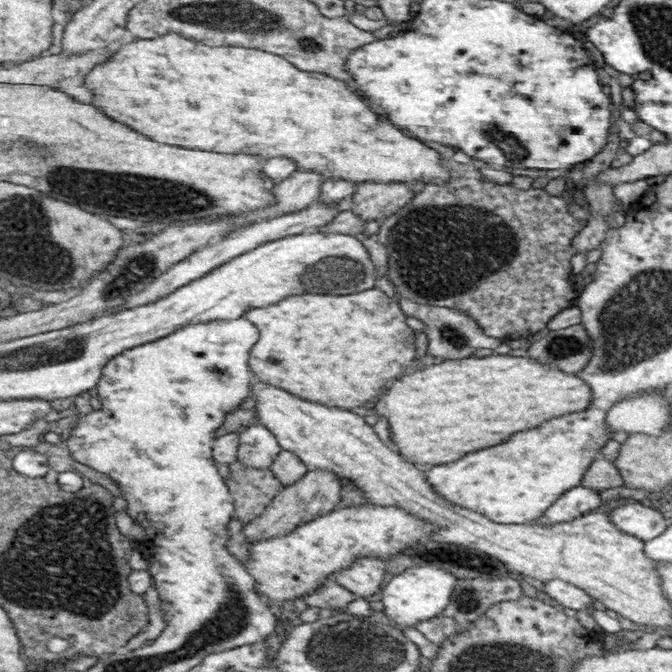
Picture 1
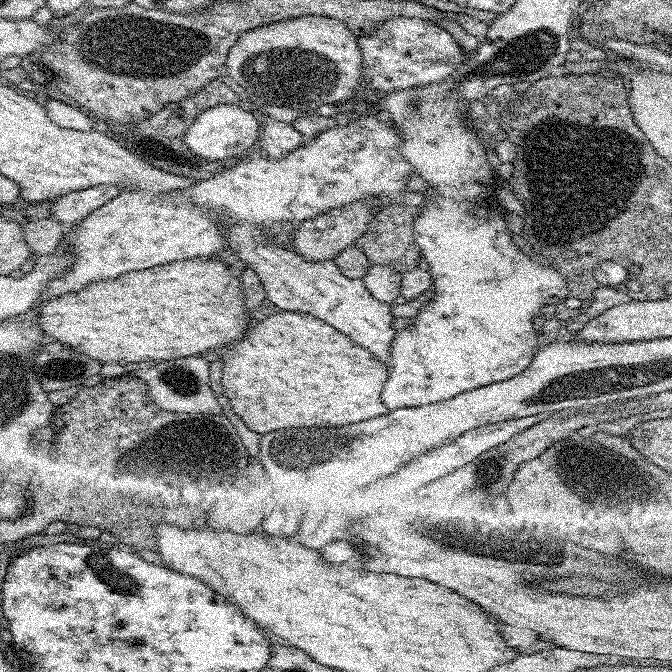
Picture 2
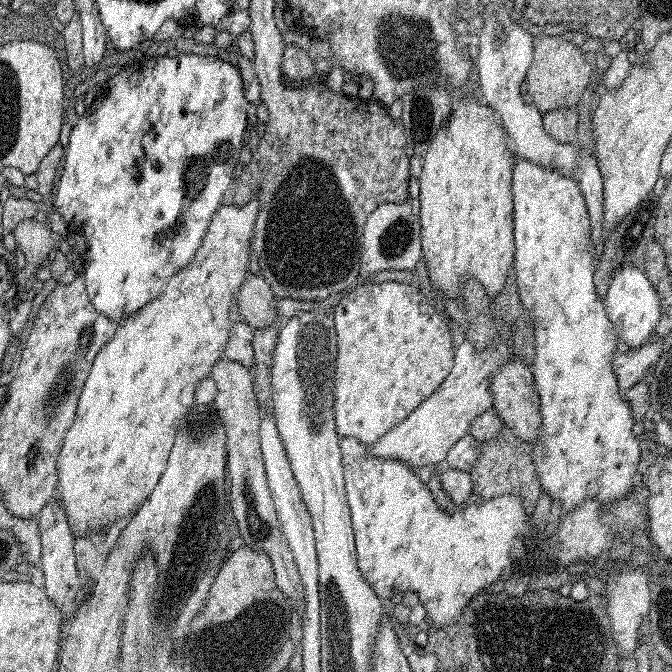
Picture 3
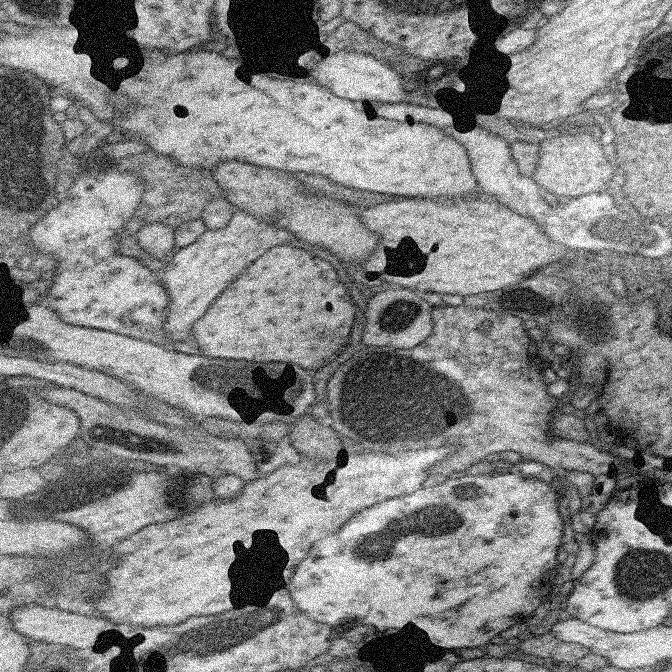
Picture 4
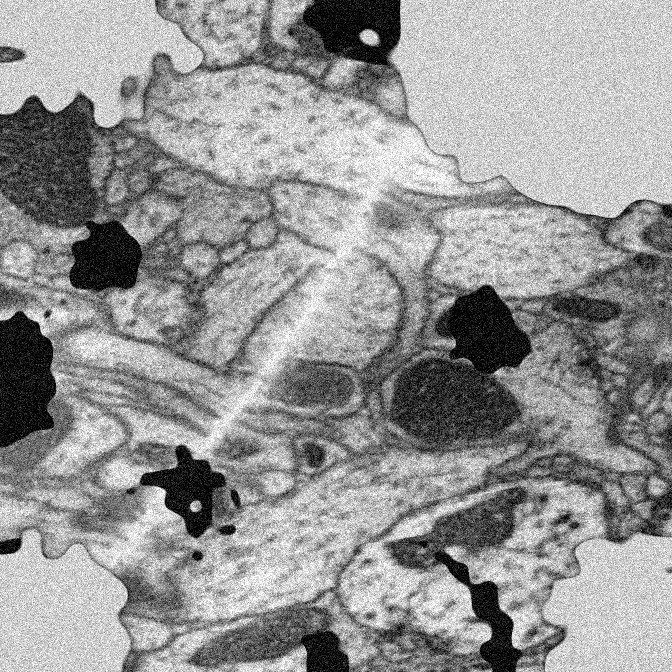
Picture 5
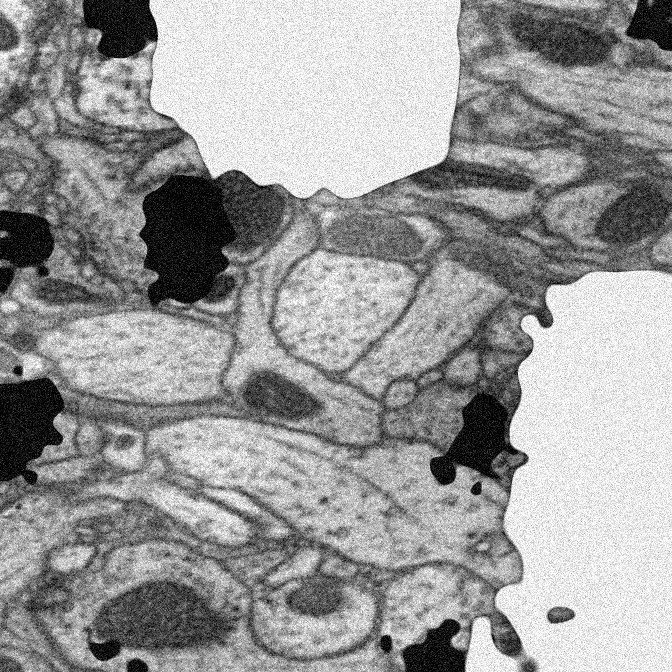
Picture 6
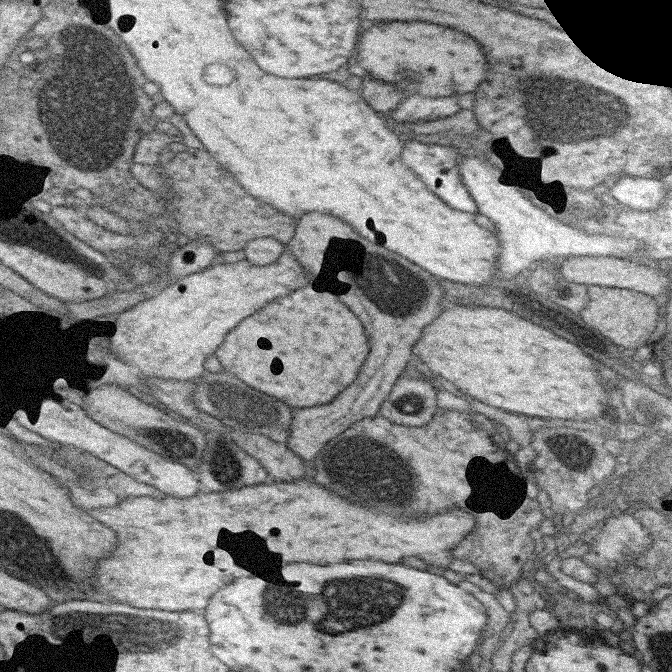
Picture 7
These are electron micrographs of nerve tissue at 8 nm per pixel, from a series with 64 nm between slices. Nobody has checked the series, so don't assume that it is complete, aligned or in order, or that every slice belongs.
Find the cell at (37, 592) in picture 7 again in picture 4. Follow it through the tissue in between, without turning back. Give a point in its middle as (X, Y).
(85, 632)

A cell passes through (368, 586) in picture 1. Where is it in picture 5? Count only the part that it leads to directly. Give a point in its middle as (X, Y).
(346, 68)

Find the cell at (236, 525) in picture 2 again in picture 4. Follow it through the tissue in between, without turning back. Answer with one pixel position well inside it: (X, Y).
(308, 438)

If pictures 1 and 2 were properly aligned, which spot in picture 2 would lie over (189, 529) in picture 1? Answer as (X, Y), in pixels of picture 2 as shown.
(453, 200)

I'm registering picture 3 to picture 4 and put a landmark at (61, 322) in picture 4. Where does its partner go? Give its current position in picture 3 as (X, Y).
(361, 573)

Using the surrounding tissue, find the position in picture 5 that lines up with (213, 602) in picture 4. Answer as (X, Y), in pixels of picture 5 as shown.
(265, 605)

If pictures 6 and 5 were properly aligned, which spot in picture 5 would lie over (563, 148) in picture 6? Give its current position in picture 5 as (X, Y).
(109, 491)

